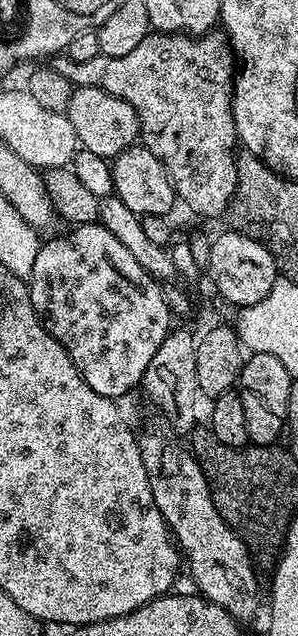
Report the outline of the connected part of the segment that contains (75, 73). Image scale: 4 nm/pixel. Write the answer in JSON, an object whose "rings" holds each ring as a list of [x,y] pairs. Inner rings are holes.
{"rings":[[[211,30],[204,36],[187,36],[173,32],[151,31],[129,54],[112,58],[99,54],[89,62],[74,64],[69,56],[53,57],[52,67],[80,88],[102,88],[116,98],[124,98],[138,115],[141,147],[152,150],[168,170],[177,199],[202,216],[218,216],[230,207],[238,185],[236,137],[232,114],[232,93],[236,79],[236,57],[229,39],[221,31]]]}

